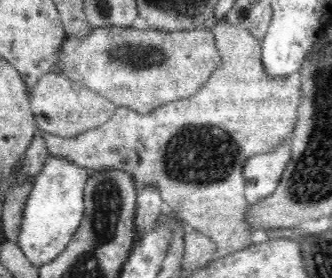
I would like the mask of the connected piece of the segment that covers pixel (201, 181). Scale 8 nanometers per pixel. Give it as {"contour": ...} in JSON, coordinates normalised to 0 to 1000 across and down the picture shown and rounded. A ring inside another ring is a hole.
{"contour":[[[672,65],[639,112],[672,227],[581,349],[479,381],[455,410],[352,385],[328,439],[217,496],[190,496],[136,468],[123,471],[123,486],[151,561],[193,568],[280,615],[367,612],[398,633],[413,694],[449,662],[470,662],[491,741],[500,752],[509,741],[533,788],[636,856],[654,885],[648,928],[666,928],[759,881],[732,597],[756,561],[828,540],[889,460],[907,266],[895,259],[870,277],[816,277],[804,266],[792,241],[789,155],[729,94],[687,86]],[[623,453],[666,460],[678,475],[617,475]]]}

